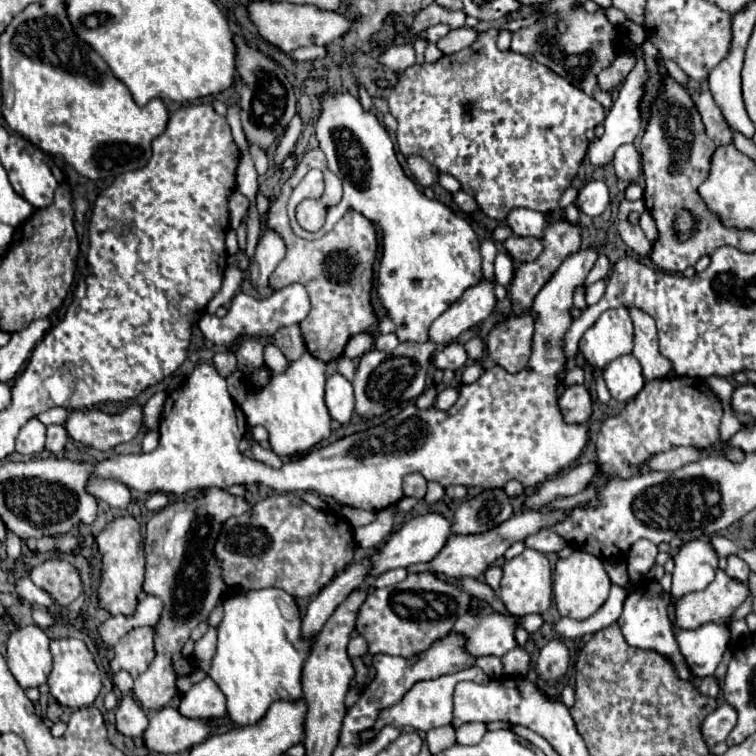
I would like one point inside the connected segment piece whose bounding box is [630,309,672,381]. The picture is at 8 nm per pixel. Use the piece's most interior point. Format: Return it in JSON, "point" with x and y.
{"point":[646,351]}

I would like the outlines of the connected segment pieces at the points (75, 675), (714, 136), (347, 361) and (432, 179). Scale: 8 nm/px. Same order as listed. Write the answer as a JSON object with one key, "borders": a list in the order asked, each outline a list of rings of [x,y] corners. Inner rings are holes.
{"borders":[[[[62,637],[62,639],[50,639],[50,653],[52,653],[52,671],[48,675],[48,687],[50,695],[62,705],[62,707],[88,707],[94,703],[102,689],[102,675],[96,667],[96,661],[92,653],[88,651],[86,643],[82,639],[74,637]]],[[[704,89],[700,93],[700,97],[696,99],[696,109],[704,121],[706,127],[706,135],[720,147],[720,145],[730,145],[734,141],[734,135],[724,119],[724,115],[720,113],[718,105],[712,99],[712,93],[708,89]]],[[[342,355],[336,363],[338,363],[338,371],[340,371],[348,381],[352,381],[352,379],[354,379],[354,371],[356,371],[356,363],[354,363],[350,357],[346,357],[346,355]]],[[[408,157],[408,167],[422,187],[434,187],[438,183],[438,173],[434,173],[434,167],[426,159]]]]}

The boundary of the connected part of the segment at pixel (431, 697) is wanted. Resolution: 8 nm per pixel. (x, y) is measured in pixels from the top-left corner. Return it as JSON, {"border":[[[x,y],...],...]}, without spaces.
{"border":[[[470,667],[470,669],[464,669],[456,675],[442,675],[434,681],[420,681],[416,683],[400,703],[384,709],[374,725],[374,729],[370,731],[364,731],[362,737],[368,739],[372,733],[376,733],[380,727],[384,725],[396,725],[396,727],[414,727],[414,729],[420,729],[420,731],[430,731],[434,727],[442,727],[442,725],[450,725],[452,723],[452,693],[454,693],[454,687],[456,683],[460,681],[474,681],[474,683],[488,683],[488,675],[484,675],[484,671],[480,667]]]}

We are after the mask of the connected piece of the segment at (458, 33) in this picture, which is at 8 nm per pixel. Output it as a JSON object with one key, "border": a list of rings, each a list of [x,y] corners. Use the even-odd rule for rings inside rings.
{"border":[[[460,27],[460,29],[452,29],[446,37],[442,37],[436,47],[442,51],[442,53],[456,53],[464,47],[470,47],[476,39],[478,31],[470,29],[470,27]]]}

